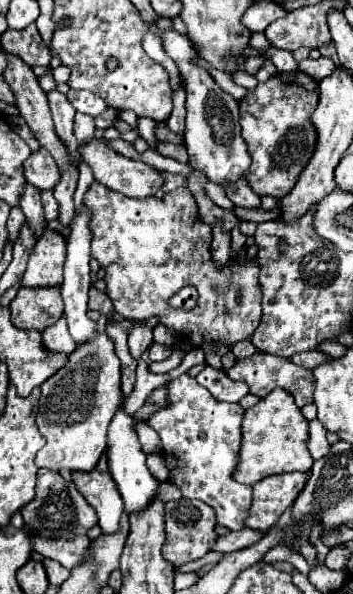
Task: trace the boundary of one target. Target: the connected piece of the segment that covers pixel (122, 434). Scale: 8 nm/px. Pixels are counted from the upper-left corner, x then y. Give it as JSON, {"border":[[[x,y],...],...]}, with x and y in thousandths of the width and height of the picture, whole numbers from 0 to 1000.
{"border":[[[351,682],[329,689],[329,699],[317,702],[306,715],[306,742],[300,742],[300,773],[306,773],[306,793],[334,816],[334,827],[351,840],[357,864],[380,864],[397,857],[414,857],[419,840],[431,840],[436,827],[448,823],[448,810],[431,803],[431,796],[414,786],[414,766],[402,759],[402,749],[391,742],[391,732],[380,726],[380,702],[351,692]]]}

